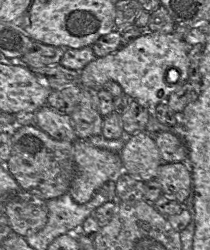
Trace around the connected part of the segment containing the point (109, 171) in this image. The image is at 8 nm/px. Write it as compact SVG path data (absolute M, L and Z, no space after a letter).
M82 139L72 142L76 174L68 193L78 204L88 202L108 180L116 180L124 172L119 153L97 148Z

